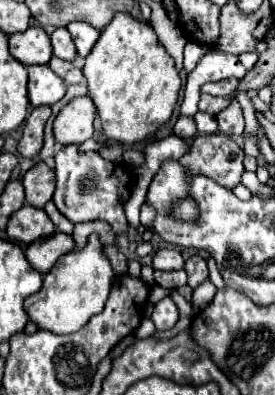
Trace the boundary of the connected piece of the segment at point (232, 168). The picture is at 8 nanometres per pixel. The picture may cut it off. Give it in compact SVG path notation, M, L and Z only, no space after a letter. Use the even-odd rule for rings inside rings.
M200 134L178 160L188 172L200 172L232 190L244 174L244 150L224 134Z

